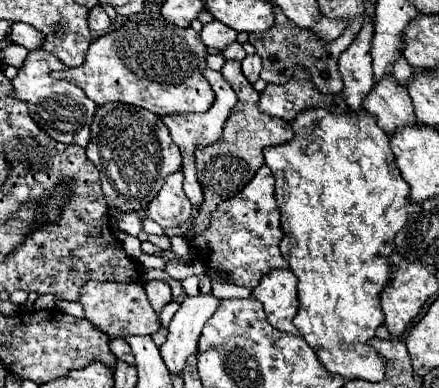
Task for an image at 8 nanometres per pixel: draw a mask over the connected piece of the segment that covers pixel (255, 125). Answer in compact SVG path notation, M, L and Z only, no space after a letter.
M225 60L223 68L221 68L221 74L225 76L225 80L231 84L231 88L235 90L237 94L237 104L233 106L227 122L225 122L225 128L223 128L223 136L219 138L219 142L215 144L209 144L209 146L203 146L203 148L197 148L195 150L195 166L197 166L197 178L199 178L199 184L205 192L205 202L203 206L199 208L199 216L193 220L191 228L183 234L187 246L189 246L189 254L193 260L197 260L199 252L193 248L195 242L191 242L197 234L203 232L203 228L207 228L209 224L209 218L211 218L211 212L221 204L225 202L227 198L235 196L241 188L245 188L255 172L265 164L263 160L263 148L265 146L275 146L275 144L283 144L287 140L293 138L293 130L289 126L289 122L283 118L275 118L275 116L267 116L265 112L261 112L259 108L259 92L253 90L253 86L247 82L247 78L243 76L241 72L241 62L237 60Z

